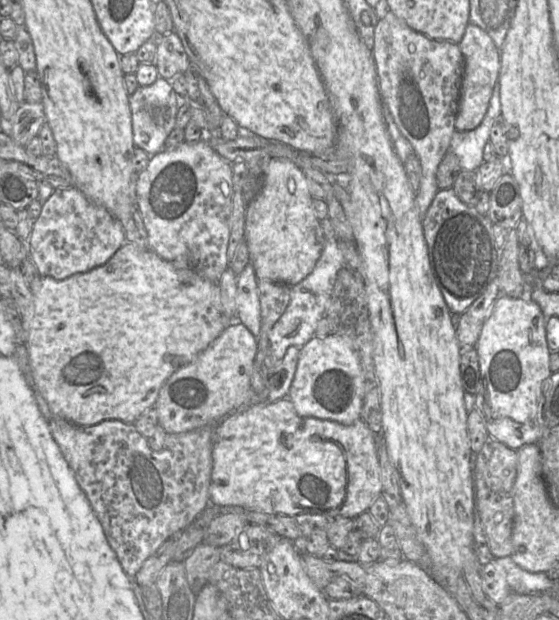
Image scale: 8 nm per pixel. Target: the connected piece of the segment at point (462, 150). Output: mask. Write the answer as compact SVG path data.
M497 81L487 112L480 125L471 131L455 131L448 151L454 153L463 171L475 171L484 162L483 150L489 141L495 118L501 114L500 87Z

